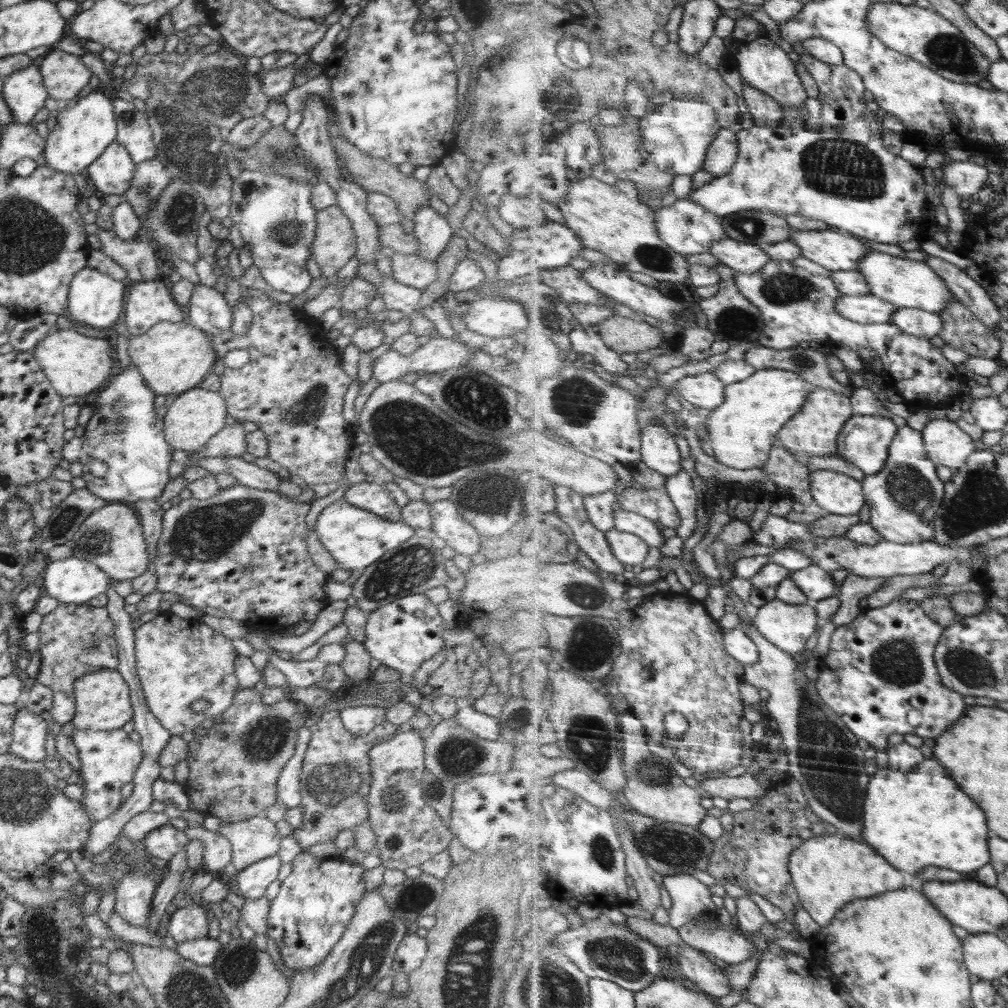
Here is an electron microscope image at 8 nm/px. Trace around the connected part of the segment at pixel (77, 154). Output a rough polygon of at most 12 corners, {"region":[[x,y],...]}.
{"region":[[94,89],[65,102],[44,148],[76,176],[116,141],[113,98]]}

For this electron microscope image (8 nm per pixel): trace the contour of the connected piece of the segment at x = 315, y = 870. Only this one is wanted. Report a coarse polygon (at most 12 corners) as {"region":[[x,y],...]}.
{"region":[[302,851],[267,936],[306,972],[340,940],[364,867]]}

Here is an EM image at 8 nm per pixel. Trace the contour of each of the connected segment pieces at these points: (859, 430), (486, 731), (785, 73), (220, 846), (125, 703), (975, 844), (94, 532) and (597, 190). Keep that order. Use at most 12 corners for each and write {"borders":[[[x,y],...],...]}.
{"borders":[[[854,415],[836,455],[867,475],[887,466],[900,430],[892,418]],[[473,706],[458,709],[454,719],[484,740],[502,740],[496,717]],[[763,35],[739,44],[731,65],[744,86],[802,110],[808,92],[794,60]],[[203,826],[186,827],[204,845],[203,869],[222,873],[231,863],[225,836]],[[116,669],[74,682],[76,729],[121,729],[133,715]],[[934,756],[870,780],[863,840],[918,876],[992,862],[986,812]],[[124,502],[94,510],[68,545],[110,579],[132,580],[152,560]],[[598,178],[559,213],[588,248],[658,282],[692,282],[659,208]]]}

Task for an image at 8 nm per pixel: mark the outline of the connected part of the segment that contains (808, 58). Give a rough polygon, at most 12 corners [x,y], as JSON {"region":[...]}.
{"region":[[800,55],[817,82],[826,126],[868,110],[864,77],[851,66]]}

